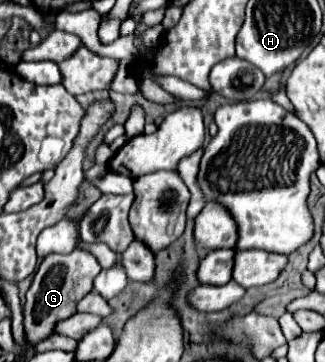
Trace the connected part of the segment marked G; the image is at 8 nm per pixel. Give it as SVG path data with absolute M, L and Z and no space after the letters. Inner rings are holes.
M74 249L68 255L58 255L58 253L46 255L40 267L36 269L32 285L26 293L26 303L24 303L26 341L30 341L30 345L36 345L38 341L54 333L58 321L74 315L76 303L92 291L92 281L98 273L100 273L100 265L96 257L86 249Z

